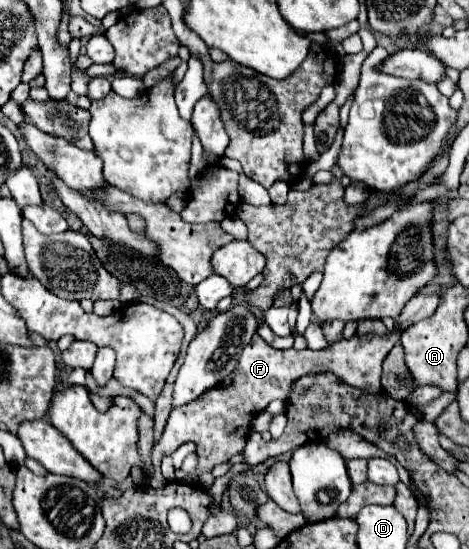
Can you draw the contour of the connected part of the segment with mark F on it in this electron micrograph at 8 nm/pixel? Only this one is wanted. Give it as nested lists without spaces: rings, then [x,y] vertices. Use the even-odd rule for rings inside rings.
[[[396,325],[392,333],[354,335],[352,339],[340,339],[322,351],[310,351],[310,349],[278,351],[278,349],[272,349],[260,335],[254,335],[252,341],[242,351],[236,369],[232,371],[230,377],[226,377],[226,381],[222,381],[222,385],[204,393],[198,401],[186,407],[172,409],[166,429],[150,453],[150,463],[152,463],[152,473],[148,481],[150,487],[159,488],[167,483],[160,471],[162,457],[172,455],[184,443],[194,443],[196,455],[198,455],[198,467],[194,473],[188,475],[188,473],[178,471],[178,481],[184,481],[184,483],[196,483],[202,473],[212,471],[218,463],[228,461],[236,453],[242,453],[246,445],[246,437],[252,431],[254,417],[262,413],[270,401],[274,399],[286,401],[294,381],[298,381],[300,377],[308,373],[328,371],[344,379],[352,387],[366,389],[370,393],[380,393],[382,391],[380,387],[382,361],[386,353],[400,341],[400,335],[402,331]]]

